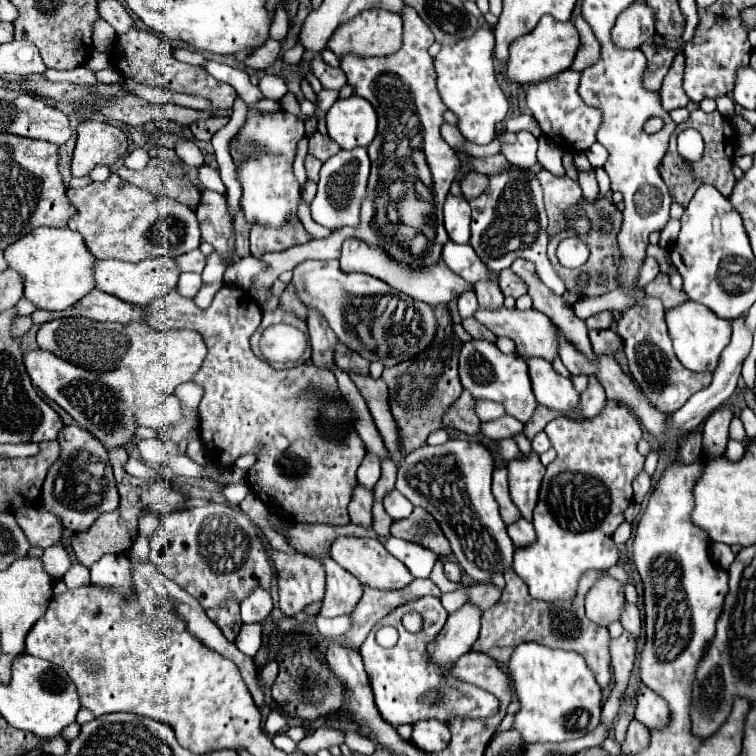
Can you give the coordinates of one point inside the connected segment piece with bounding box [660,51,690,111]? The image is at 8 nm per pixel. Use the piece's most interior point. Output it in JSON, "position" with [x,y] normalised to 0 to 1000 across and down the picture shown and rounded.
{"position":[889,124]}

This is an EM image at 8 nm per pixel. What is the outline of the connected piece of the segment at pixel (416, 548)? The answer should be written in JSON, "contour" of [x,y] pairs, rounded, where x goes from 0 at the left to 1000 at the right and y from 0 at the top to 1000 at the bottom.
{"contour":[[[513,710],[508,716],[508,724],[513,726],[513,731],[519,731],[524,739],[529,739],[548,763],[566,763],[579,739],[569,726],[561,726],[558,721],[540,718],[540,716],[524,713],[524,710]]]}

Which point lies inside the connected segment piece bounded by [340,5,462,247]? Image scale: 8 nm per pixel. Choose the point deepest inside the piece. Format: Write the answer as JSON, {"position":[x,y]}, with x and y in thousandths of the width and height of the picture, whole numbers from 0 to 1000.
{"position":[532,116]}

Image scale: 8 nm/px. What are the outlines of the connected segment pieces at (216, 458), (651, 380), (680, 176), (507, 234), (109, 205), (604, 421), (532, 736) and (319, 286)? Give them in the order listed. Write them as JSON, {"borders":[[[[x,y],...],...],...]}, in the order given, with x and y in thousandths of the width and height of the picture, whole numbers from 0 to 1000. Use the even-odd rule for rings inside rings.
{"borders":[[[[296,377],[280,403],[275,409],[265,409],[257,403],[254,396],[235,390],[235,385],[225,385],[217,393],[206,396],[204,401],[190,406],[198,419],[193,422],[204,435],[257,435],[262,438],[275,459],[275,470],[270,483],[257,496],[270,512],[270,525],[265,530],[265,575],[267,586],[278,599],[280,612],[294,618],[307,618],[312,604],[320,599],[339,599],[341,589],[347,589],[347,602],[328,623],[328,642],[331,647],[349,663],[360,681],[381,687],[386,692],[434,692],[434,694],[458,694],[463,692],[460,684],[460,665],[466,660],[471,636],[471,623],[484,602],[481,583],[474,578],[471,570],[455,575],[455,581],[442,581],[429,573],[423,562],[426,541],[437,530],[447,530],[447,507],[442,493],[429,493],[426,488],[415,485],[413,480],[389,485],[389,488],[362,488],[349,475],[341,475],[333,467],[331,446],[341,435],[347,425],[344,403],[328,393],[325,385],[317,380]]],[[[857,393],[847,406],[831,409],[815,419],[815,438],[825,448],[825,467],[831,472],[831,485],[836,491],[839,504],[849,515],[849,520],[860,528],[865,538],[876,546],[897,544],[921,517],[931,515],[942,504],[942,493],[918,493],[910,491],[889,464],[889,451],[878,427],[878,406],[876,398]]],[[[929,144],[915,147],[915,149],[913,149],[913,157],[910,157],[907,163],[899,163],[899,165],[892,171],[892,176],[889,176],[889,181],[886,181],[884,202],[881,202],[881,208],[878,208],[876,218],[873,218],[873,231],[876,231],[878,242],[884,245],[884,250],[886,250],[886,255],[889,255],[889,263],[892,263],[894,269],[899,269],[899,271],[907,274],[907,271],[913,269],[915,258],[921,255],[921,250],[923,250],[926,245],[931,245],[931,242],[944,245],[958,261],[963,261],[963,258],[968,255],[968,250],[971,250],[971,242],[974,242],[974,234],[971,234],[971,229],[968,229],[968,218],[971,218],[971,194],[968,194],[968,189],[974,189],[974,173],[971,173],[971,165],[968,165],[968,160],[966,160],[963,155],[952,152],[950,147],[942,147],[942,149],[931,149]],[[905,171],[921,171],[921,173],[929,179],[929,184],[934,187],[934,200],[931,200],[929,213],[923,213],[923,216],[918,216],[918,218],[907,216],[907,213],[897,205],[897,200],[894,200],[894,181],[897,181],[897,176],[905,173]]],[[[680,221],[669,229],[659,229],[648,234],[648,247],[632,263],[622,266],[622,274],[624,274],[622,324],[627,327],[630,337],[646,351],[648,358],[661,361],[664,356],[672,356],[680,348],[680,343],[693,340],[709,351],[712,366],[722,372],[722,377],[728,377],[733,388],[743,390],[749,385],[743,369],[735,364],[722,337],[725,292],[722,292],[722,279],[717,266],[717,250],[704,226]]],[[[153,229],[140,242],[90,250],[90,266],[101,274],[101,284],[90,292],[90,300],[111,313],[114,327],[130,343],[161,343],[172,348],[212,337],[233,343],[265,327],[265,298],[249,271],[233,269],[225,261],[201,258],[159,237]]],[[[804,530],[799,544],[770,560],[749,552],[730,554],[720,567],[737,604],[722,618],[714,663],[706,673],[712,713],[680,731],[680,755],[698,774],[701,787],[714,795],[759,792],[765,766],[778,753],[807,753],[820,739],[810,716],[825,676],[836,665],[836,636],[849,623],[852,604],[844,599],[849,567],[839,546]]],[[[690,851],[672,874],[672,893],[690,930],[690,938],[683,943],[680,964],[685,964],[698,983],[767,978],[791,962],[796,911],[767,864],[728,858],[714,851]]],[[[405,343],[389,353],[386,372],[389,385],[394,396],[407,406],[407,409],[421,409],[426,419],[431,419],[431,427],[437,435],[444,440],[447,451],[455,454],[460,462],[468,467],[479,470],[487,478],[503,478],[508,485],[519,485],[524,480],[540,478],[548,470],[553,470],[558,462],[563,462],[577,440],[577,419],[569,403],[561,398],[550,398],[537,388],[521,385],[516,377],[508,372],[481,364],[481,361],[455,361],[447,351],[447,345],[418,345],[418,343]]]]}

